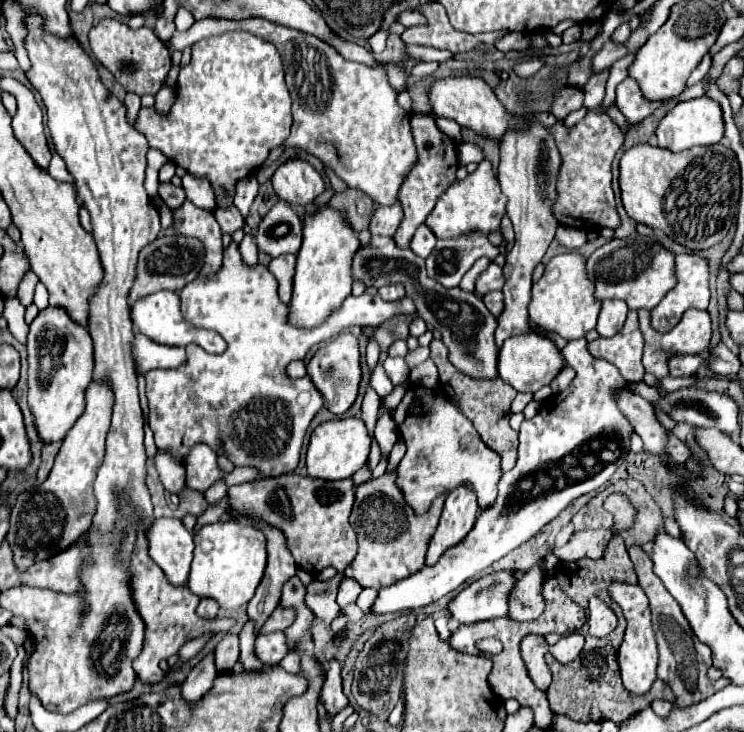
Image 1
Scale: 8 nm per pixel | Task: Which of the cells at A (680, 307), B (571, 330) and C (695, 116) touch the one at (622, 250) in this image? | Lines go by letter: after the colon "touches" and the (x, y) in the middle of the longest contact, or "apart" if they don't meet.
A: touches (671, 288)
B: touches (592, 280)
C: apart

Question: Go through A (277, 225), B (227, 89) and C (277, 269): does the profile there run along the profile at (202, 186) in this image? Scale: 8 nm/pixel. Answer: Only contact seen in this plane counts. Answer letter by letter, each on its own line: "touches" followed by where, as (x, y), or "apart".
A: apart
B: touches (209, 181)
C: apart

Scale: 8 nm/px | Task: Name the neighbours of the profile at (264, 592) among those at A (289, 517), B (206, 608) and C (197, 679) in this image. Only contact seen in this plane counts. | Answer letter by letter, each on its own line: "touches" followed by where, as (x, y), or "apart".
A: touches (281, 531)
B: apart
C: apart

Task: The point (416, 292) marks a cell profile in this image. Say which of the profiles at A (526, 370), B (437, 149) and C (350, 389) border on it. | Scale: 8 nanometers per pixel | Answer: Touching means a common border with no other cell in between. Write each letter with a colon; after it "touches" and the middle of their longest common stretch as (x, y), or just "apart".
A: touches (496, 363)
B: touches (398, 245)
C: apart

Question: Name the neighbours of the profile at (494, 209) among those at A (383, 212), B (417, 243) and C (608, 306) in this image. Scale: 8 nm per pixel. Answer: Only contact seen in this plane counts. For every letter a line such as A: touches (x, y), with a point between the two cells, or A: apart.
A: apart
B: touches (431, 230)
C: apart

